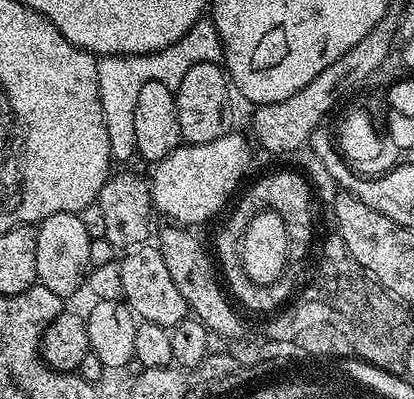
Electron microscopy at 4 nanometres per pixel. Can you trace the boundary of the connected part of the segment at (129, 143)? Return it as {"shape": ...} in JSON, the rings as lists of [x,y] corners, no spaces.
{"shape":[[[211,18],[199,19],[194,26],[184,34],[174,45],[149,55],[105,55],[97,62],[98,69],[98,97],[102,101],[102,121],[106,121],[106,137],[110,137],[110,153],[117,164],[124,165],[128,158],[136,155],[136,142],[134,141],[134,108],[138,106],[138,92],[142,85],[150,81],[158,81],[162,85],[175,89],[182,77],[186,77],[189,69],[194,65],[203,63],[220,63],[224,58],[224,45],[218,37],[218,29]]]}

